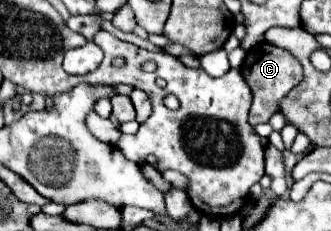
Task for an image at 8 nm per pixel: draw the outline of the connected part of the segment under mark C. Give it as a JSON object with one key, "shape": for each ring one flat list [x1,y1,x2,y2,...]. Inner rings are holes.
{"shape":[[258,43,248,51,246,61,242,65,242,75,252,91,250,125,258,125,258,123,266,123,278,111,280,99,288,95,288,91,302,81,302,65,292,53,270,43]]}

